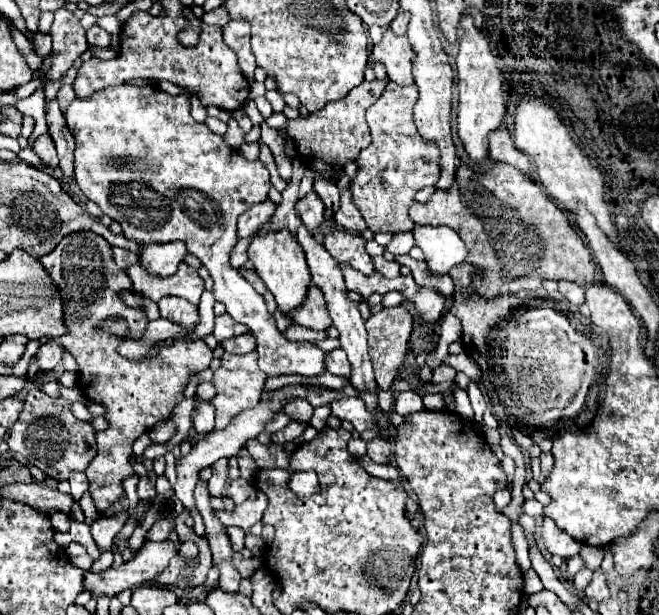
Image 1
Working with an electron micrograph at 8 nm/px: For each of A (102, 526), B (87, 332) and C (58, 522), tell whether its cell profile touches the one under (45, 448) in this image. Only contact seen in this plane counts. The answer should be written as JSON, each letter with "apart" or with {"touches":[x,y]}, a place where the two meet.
{"A":"apart","B":{"touches":[96,451]},"C":"apart"}

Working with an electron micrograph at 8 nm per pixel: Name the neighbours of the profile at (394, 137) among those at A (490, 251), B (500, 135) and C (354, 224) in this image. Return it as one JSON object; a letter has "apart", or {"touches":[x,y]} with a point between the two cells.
{"A":{"touches":[408,213]},"B":"apart","C":{"touches":[358,209]}}

